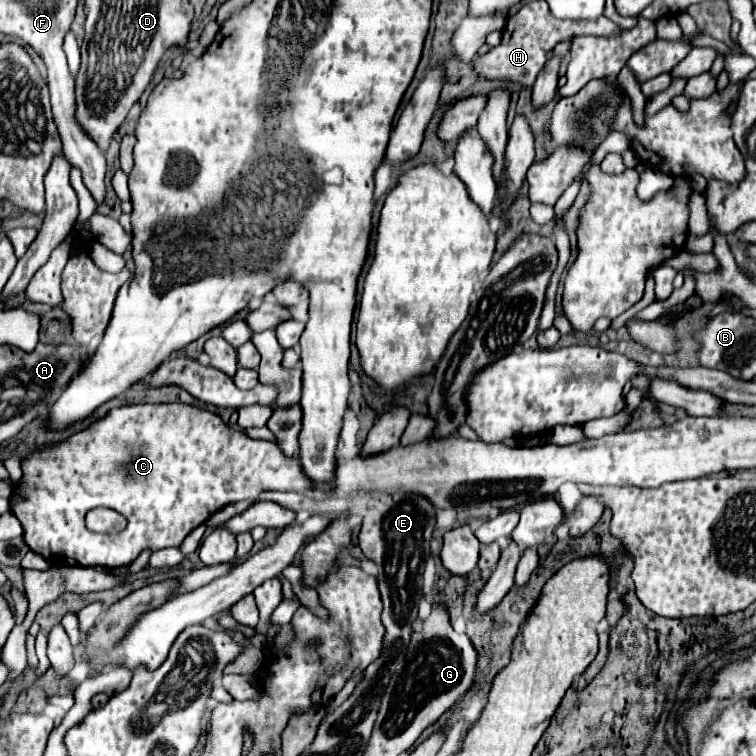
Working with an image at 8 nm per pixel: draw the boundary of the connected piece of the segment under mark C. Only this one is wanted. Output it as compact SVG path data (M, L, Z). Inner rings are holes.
M186 403L158 405L124 405L110 409L102 419L68 439L48 445L40 451L30 451L22 459L22 479L16 485L12 513L24 529L24 543L50 565L82 565L82 567L126 567L144 551L164 547L180 547L186 535L202 525L214 511L224 505L258 499L262 491L296 491L306 493L320 489L310 481L298 457L286 457L276 443L250 439L244 431L226 425L220 415ZM94 507L108 507L122 513L128 525L122 533L94 533L86 527L84 517Z

